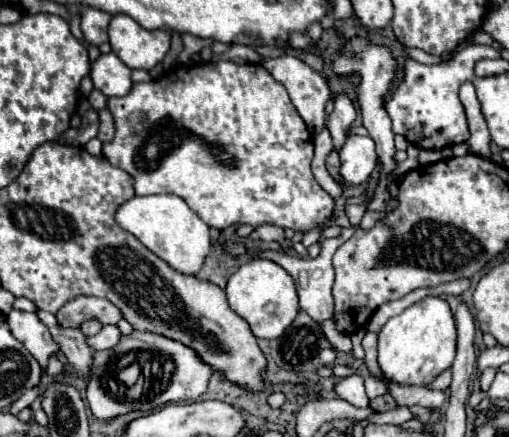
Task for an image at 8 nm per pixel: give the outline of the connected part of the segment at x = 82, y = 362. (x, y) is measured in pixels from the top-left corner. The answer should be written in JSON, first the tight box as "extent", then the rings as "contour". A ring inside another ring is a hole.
{"extent":[37,309,91,379],"contour":[[[37,309],[39,319],[49,327],[49,331],[55,335],[55,341],[59,343],[63,355],[67,357],[67,363],[73,367],[77,377],[87,379],[87,371],[91,371],[91,349],[85,343],[85,337],[79,329],[65,329],[59,327],[59,321],[53,313]]]}

